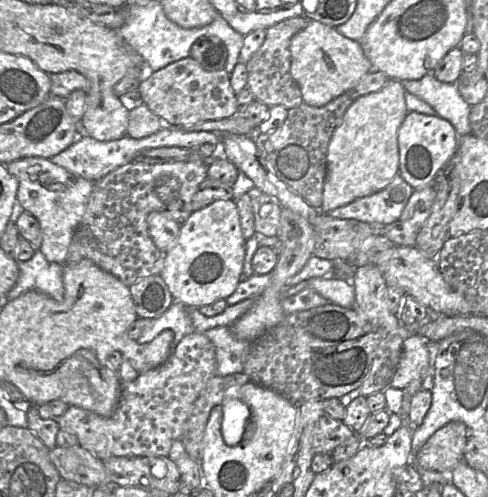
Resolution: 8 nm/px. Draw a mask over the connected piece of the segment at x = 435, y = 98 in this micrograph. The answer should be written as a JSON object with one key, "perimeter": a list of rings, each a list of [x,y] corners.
{"perimeter":[[[432,73],[401,83],[407,92],[425,101],[437,115],[448,120],[459,136],[471,134],[471,106],[462,98],[455,83],[441,82]]]}

